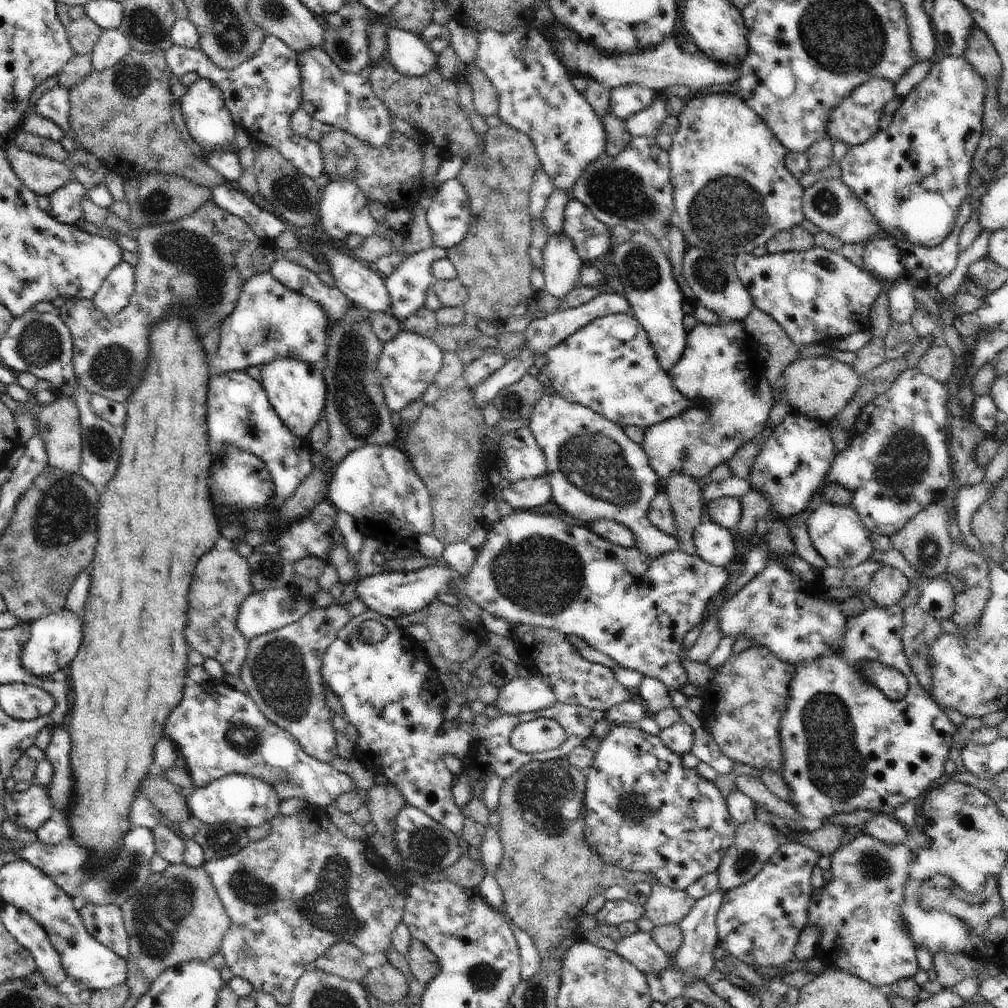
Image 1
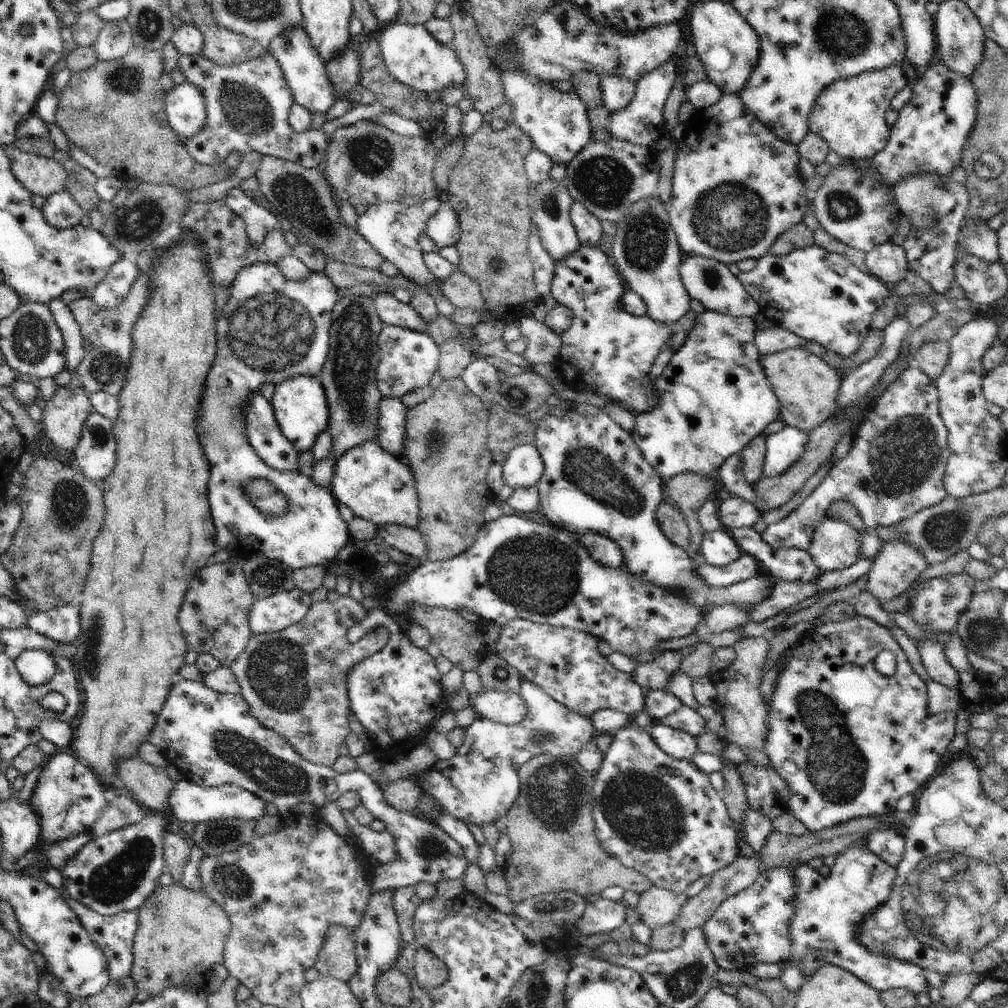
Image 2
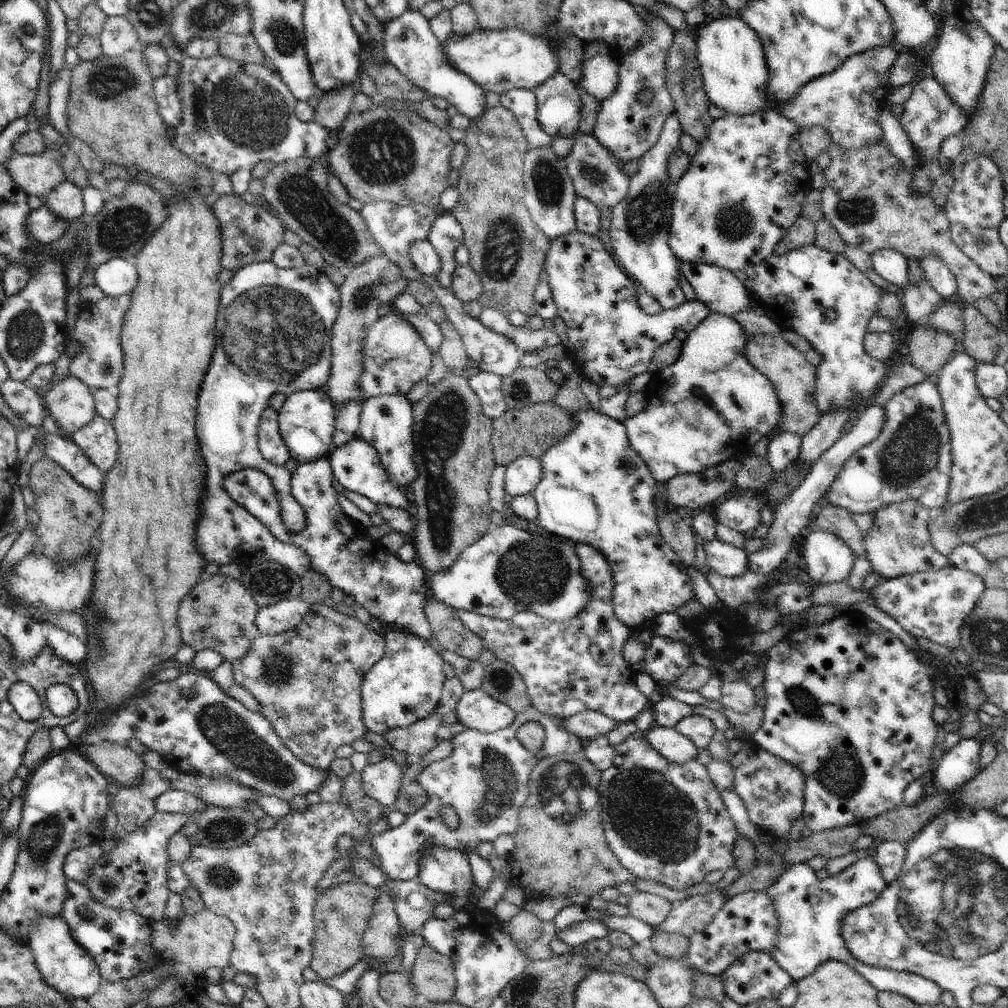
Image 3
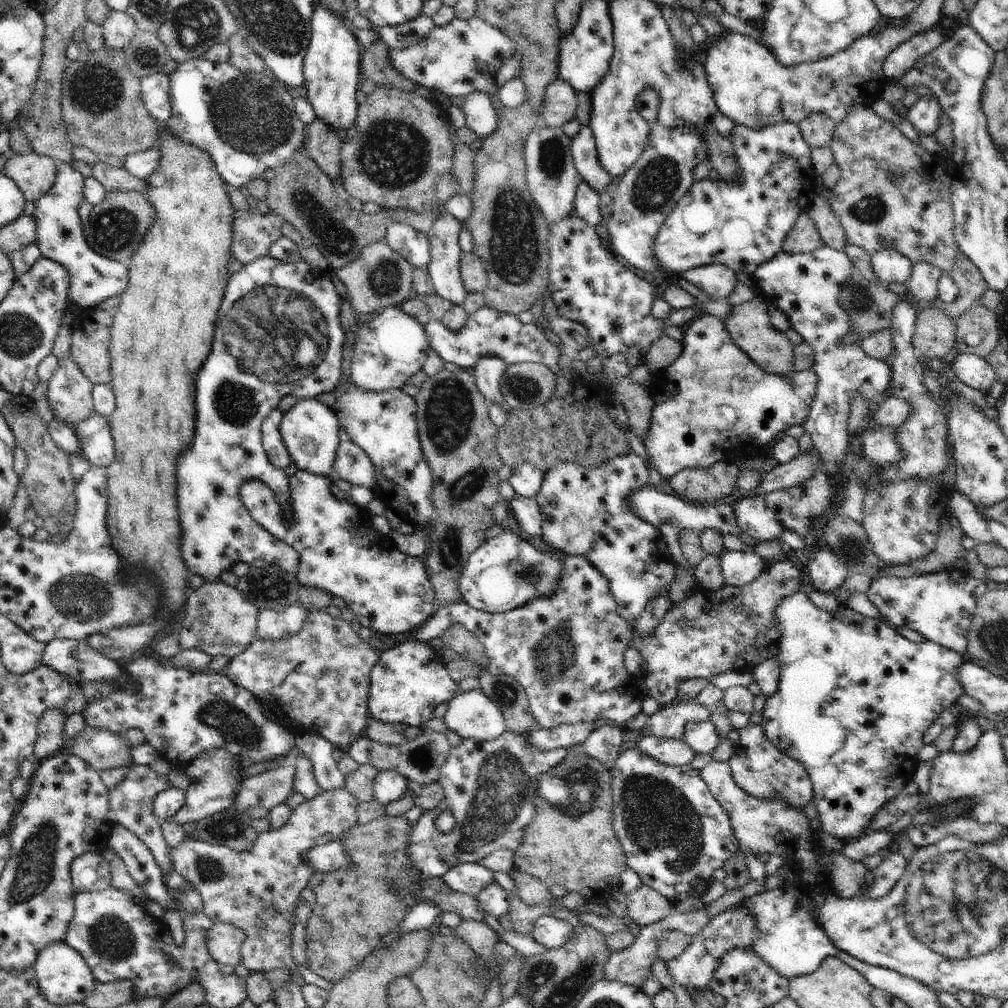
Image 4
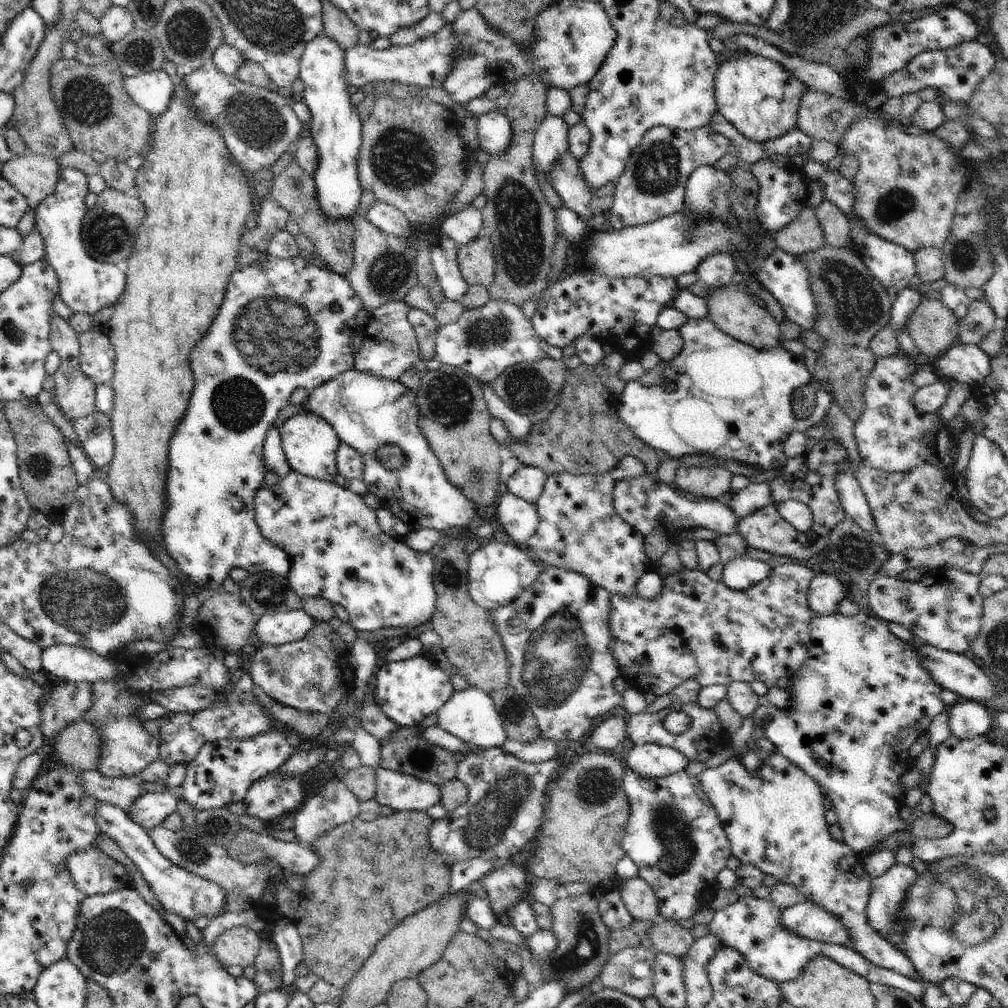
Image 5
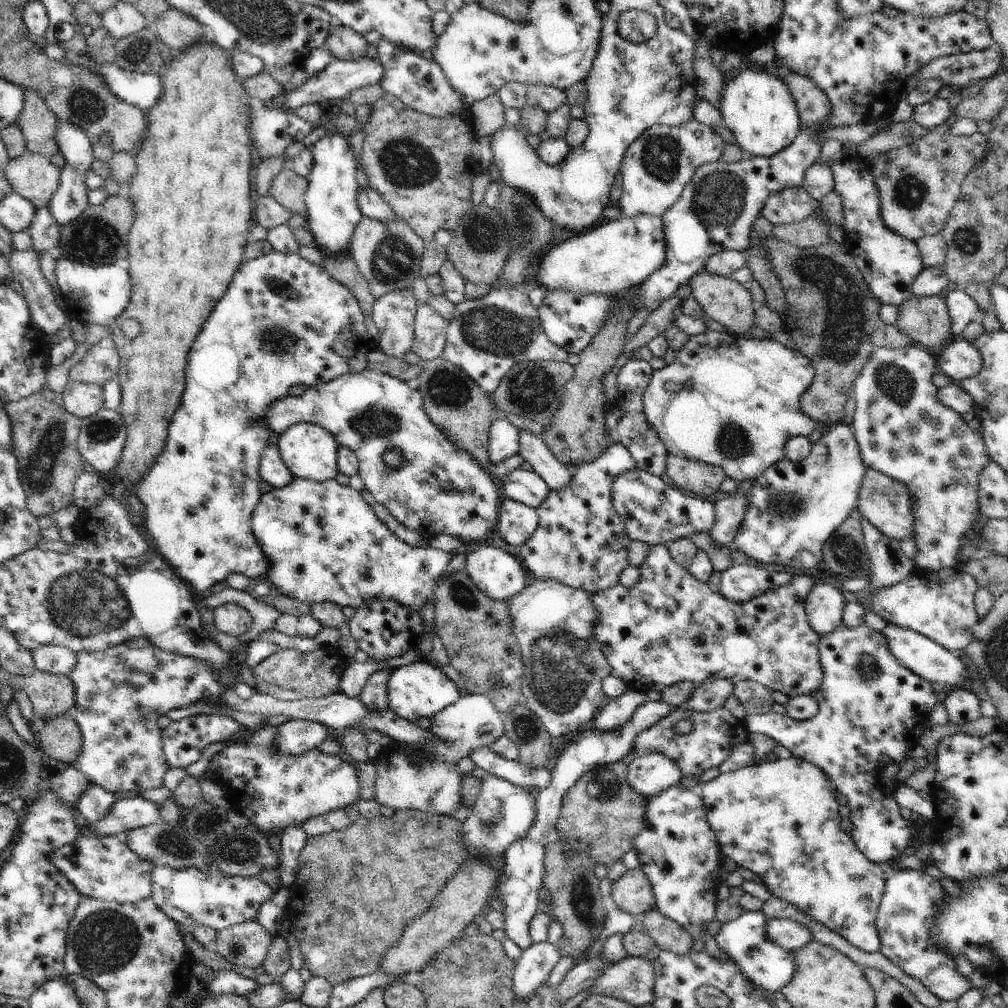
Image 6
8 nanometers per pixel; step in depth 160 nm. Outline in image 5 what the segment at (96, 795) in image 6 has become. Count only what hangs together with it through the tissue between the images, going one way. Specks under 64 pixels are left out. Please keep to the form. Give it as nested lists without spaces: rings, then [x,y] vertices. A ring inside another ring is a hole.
[[[99,801],[95,810],[95,821],[100,831],[112,838],[124,851],[124,854],[134,862],[165,910],[174,912],[183,920],[190,922],[194,922],[198,917],[206,917],[211,921],[226,913],[227,902],[224,887],[172,864],[157,849],[153,840],[148,836],[148,830],[136,824],[125,810],[119,806]]]

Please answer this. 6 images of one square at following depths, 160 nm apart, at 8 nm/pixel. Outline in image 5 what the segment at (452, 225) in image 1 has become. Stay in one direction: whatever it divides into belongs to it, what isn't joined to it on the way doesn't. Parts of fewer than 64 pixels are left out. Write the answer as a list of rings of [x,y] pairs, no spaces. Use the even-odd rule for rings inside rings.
[[[444,234],[442,235],[440,243],[437,242],[432,247],[431,263],[445,298],[452,302],[461,302],[469,284],[464,280],[459,269],[457,252],[460,245]]]

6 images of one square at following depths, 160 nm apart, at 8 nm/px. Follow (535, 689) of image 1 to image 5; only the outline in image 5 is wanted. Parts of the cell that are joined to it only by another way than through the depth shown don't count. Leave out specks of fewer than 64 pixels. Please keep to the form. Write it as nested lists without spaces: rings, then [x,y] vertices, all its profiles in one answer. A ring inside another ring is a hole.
[[[470,686],[461,691],[455,690],[448,702],[445,702],[435,713],[437,725],[465,743],[491,749],[501,747],[507,739],[494,699],[485,690]]]

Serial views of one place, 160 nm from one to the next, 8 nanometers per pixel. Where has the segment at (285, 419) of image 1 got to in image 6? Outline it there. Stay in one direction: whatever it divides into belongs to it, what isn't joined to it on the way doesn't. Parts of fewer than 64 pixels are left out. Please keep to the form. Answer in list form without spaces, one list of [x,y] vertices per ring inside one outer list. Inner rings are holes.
[[[296,423],[280,435],[277,447],[281,459],[293,477],[312,479],[321,483],[330,479],[336,479],[339,475],[339,470],[337,469],[339,444],[336,442],[334,435],[321,426],[314,423]]]

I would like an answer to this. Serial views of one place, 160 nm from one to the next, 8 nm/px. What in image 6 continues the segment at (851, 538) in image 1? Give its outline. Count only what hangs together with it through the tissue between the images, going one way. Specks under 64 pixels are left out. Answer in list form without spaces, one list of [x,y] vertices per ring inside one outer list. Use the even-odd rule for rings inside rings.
[[[814,584],[805,602],[805,611],[812,630],[820,636],[832,634],[843,624],[846,603],[839,586]]]

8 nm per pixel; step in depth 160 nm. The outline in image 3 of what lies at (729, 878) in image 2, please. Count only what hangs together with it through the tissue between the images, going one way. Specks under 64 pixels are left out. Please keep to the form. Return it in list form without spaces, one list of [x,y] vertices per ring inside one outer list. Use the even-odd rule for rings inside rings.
[[[724,890],[691,896],[673,907],[670,914],[654,927],[654,932],[678,933],[690,938],[706,928],[727,900]]]

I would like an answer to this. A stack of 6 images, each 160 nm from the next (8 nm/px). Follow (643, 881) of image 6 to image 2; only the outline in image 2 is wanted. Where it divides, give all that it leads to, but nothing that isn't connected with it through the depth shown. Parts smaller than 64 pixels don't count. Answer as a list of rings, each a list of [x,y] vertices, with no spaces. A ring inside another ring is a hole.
[[[650,886],[640,895],[640,902],[635,910],[640,914],[640,921],[652,930],[675,923],[688,899],[685,893]]]

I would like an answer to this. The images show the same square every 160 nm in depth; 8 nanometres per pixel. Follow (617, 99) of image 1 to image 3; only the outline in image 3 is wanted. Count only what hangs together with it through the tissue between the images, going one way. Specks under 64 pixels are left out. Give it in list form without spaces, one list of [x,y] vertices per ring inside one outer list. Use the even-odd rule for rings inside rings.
[[[604,41],[589,42],[584,44],[583,57],[581,62],[581,79],[579,80],[579,88],[582,93],[591,94],[600,102],[605,101],[618,86],[619,74],[618,65],[615,59],[610,56],[609,48]]]

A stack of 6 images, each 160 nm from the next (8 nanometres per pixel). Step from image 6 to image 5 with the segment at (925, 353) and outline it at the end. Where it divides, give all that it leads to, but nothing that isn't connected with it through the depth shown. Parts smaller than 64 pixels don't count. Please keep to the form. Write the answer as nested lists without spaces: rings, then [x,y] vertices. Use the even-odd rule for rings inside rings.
[[[898,328],[895,331],[905,354],[900,356],[896,353],[877,359],[872,372],[864,381],[863,413],[853,428],[861,464],[889,473],[908,473],[928,463],[944,474],[951,475],[953,465],[958,460],[958,437],[953,437],[948,422],[942,420],[938,411],[919,413],[913,401],[919,389],[913,383],[913,374],[919,370],[918,363],[925,363],[928,359],[915,348],[906,330]]]

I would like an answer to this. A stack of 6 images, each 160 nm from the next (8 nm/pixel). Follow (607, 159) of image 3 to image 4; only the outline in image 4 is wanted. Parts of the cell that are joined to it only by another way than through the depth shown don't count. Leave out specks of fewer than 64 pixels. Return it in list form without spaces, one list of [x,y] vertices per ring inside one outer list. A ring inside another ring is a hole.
[[[589,124],[581,125],[578,134],[571,140],[571,151],[576,170],[582,180],[598,194],[606,190],[612,191],[612,177],[600,166],[594,133]]]

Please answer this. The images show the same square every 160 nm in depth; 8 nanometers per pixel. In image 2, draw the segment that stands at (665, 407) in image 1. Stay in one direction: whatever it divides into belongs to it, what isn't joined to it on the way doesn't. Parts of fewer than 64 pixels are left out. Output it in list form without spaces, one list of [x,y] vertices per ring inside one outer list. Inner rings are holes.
[[[581,245],[570,258],[555,264],[555,276],[551,283],[551,294],[558,304],[572,310],[572,324],[561,335],[562,344],[556,363],[557,378],[564,387],[574,391],[593,392],[607,396],[610,404],[616,404],[624,410],[632,411],[634,416],[652,410],[658,402],[654,382],[650,382],[648,374],[660,354],[664,344],[675,334],[677,325],[660,324],[652,318],[636,317],[622,310],[620,298],[626,291],[624,280],[615,266],[610,264],[606,254],[596,248]]]

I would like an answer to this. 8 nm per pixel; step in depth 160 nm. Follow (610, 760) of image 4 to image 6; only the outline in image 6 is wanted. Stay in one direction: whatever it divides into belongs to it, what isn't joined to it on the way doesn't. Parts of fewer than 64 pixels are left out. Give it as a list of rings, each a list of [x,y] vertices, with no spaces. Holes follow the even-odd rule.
[[[627,688],[626,692],[615,699],[607,699],[594,719],[593,727],[603,731],[613,731],[624,726],[634,711],[647,700],[647,693]]]

